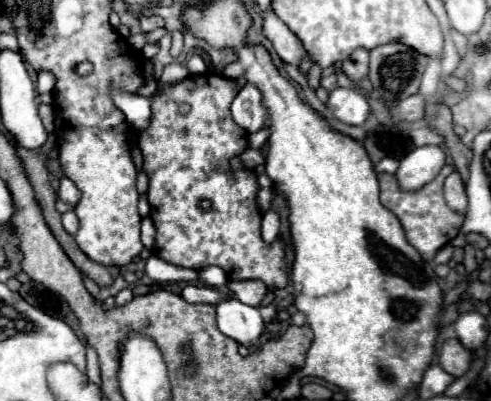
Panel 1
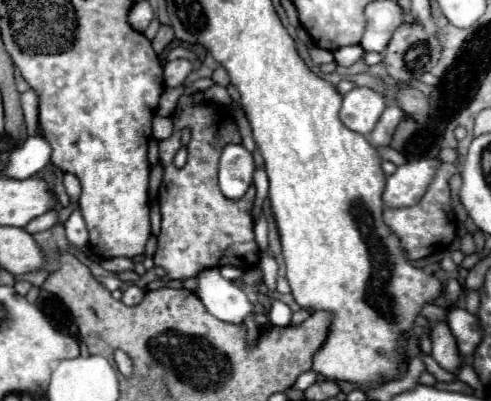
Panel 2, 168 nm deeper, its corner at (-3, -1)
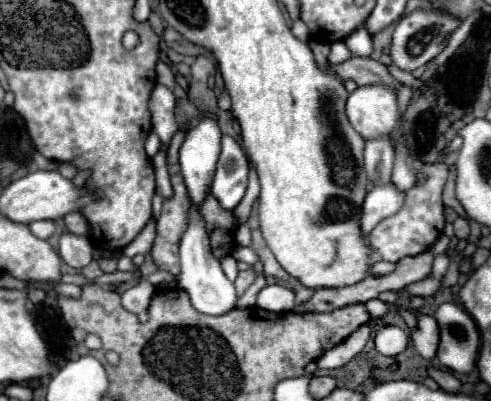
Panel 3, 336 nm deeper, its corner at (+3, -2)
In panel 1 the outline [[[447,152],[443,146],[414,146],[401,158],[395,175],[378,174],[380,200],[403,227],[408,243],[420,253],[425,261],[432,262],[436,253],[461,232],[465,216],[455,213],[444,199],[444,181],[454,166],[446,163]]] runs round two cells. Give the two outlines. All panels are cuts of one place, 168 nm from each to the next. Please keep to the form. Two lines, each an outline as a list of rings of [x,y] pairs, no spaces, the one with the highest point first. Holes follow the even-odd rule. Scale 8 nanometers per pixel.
[[[414,146],[401,158],[395,172],[396,184],[400,192],[418,192],[424,185],[433,181],[447,160],[443,146]]]
[[[445,164],[437,177],[418,192],[400,192],[393,174],[378,174],[382,205],[399,219],[408,243],[420,253],[421,258],[428,262],[432,262],[436,253],[457,237],[465,220],[465,216],[452,211],[444,199],[444,181],[452,171],[454,171],[454,166]]]

